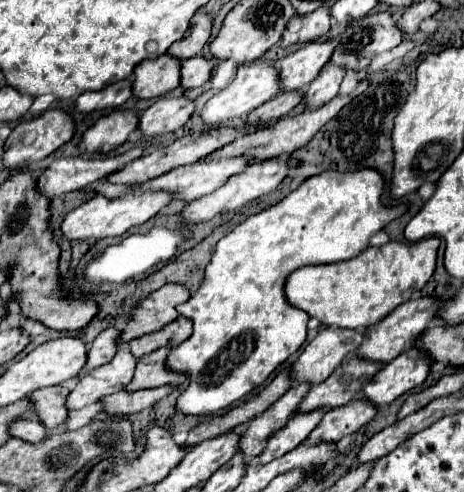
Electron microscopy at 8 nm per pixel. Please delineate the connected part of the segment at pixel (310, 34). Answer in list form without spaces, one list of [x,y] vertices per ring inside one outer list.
[[[321,7],[309,15],[295,15],[287,23],[287,29],[281,37],[281,47],[293,47],[299,43],[311,43],[325,37],[329,31],[329,9]]]

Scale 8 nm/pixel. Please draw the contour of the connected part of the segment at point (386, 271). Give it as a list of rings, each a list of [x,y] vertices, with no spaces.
[[[429,237],[417,243],[389,241],[381,247],[367,247],[361,255],[329,265],[309,265],[293,271],[285,285],[285,295],[293,307],[305,309],[323,325],[367,329],[385,319],[431,279],[437,261],[439,239]]]

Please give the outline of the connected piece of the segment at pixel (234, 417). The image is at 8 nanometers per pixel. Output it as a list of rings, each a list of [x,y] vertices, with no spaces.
[[[283,369],[275,375],[275,379],[257,395],[245,399],[243,403],[239,403],[237,407],[233,407],[229,413],[225,413],[223,417],[215,417],[209,423],[201,423],[195,429],[189,431],[189,437],[185,441],[187,447],[193,447],[205,439],[211,439],[213,435],[221,435],[225,431],[231,431],[237,425],[243,425],[247,421],[251,421],[253,417],[259,417],[265,409],[269,409],[281,395],[285,395],[285,391],[289,391],[291,387],[291,373],[289,369]]]

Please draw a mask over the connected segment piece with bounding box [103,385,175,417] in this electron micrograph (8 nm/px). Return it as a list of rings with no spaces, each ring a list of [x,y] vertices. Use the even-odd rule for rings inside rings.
[[[171,385],[155,387],[155,389],[139,389],[139,391],[121,391],[121,393],[107,395],[107,399],[103,399],[103,403],[105,403],[107,413],[125,417],[125,415],[137,413],[137,411],[143,411],[147,407],[153,407],[157,401],[161,401],[163,397],[167,397],[173,391],[175,391],[175,387],[171,387]]]

